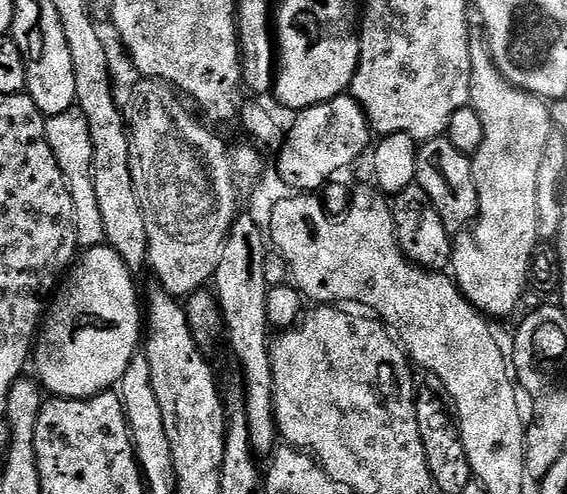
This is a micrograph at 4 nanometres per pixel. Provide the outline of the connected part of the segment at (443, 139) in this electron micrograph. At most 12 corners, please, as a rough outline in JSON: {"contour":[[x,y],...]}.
{"contour":[[448,136],[420,146],[417,179],[450,231],[477,220],[470,154]]}

